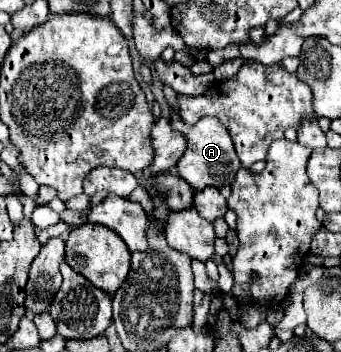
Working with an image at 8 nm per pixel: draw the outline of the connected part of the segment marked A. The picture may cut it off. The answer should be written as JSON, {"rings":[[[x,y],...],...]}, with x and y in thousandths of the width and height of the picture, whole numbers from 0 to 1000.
{"rings":[[[499,321],[499,338],[504,338],[504,361],[528,366],[528,378],[540,378],[540,389],[551,389],[551,423],[540,429],[540,446],[516,469],[522,497],[534,509],[545,509],[575,543],[592,543],[604,531],[645,537],[645,531],[680,526],[680,514],[710,469],[686,429],[669,366],[657,366],[657,355],[645,344],[633,344],[633,332],[592,332],[575,355],[534,349],[510,321]]]}

